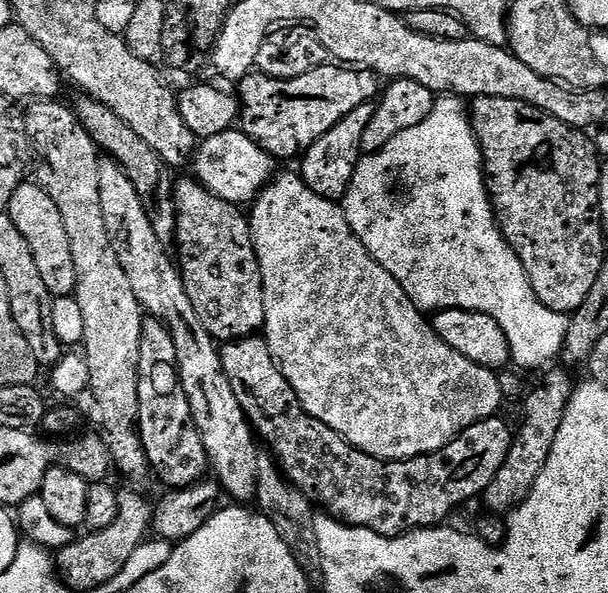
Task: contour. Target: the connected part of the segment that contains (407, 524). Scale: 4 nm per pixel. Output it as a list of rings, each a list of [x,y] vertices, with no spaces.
[[[256,335],[254,337],[242,337],[240,341],[228,341],[226,344],[222,346],[221,349],[222,355],[223,355],[223,369],[227,372],[227,378],[229,379],[229,383],[233,383],[233,391],[237,395],[237,399],[241,403],[241,407],[246,411],[247,413],[247,420],[251,422],[252,430],[257,434],[258,440],[262,442],[264,446],[265,444],[268,445],[270,456],[274,457],[279,468],[282,469],[283,474],[287,476],[287,478],[296,485],[298,489],[302,491],[304,495],[307,496],[309,500],[312,501],[324,514],[330,515],[332,517],[336,517],[339,521],[342,521],[345,525],[359,525],[363,529],[368,529],[369,531],[373,531],[374,533],[379,533],[382,535],[382,537],[399,537],[403,533],[410,533],[412,529],[429,529],[432,527],[439,527],[444,524],[443,521],[446,519],[447,516],[450,515],[451,512],[454,511],[455,508],[458,507],[458,505],[463,505],[466,503],[466,501],[471,501],[476,498],[478,498],[487,488],[489,487],[489,483],[493,483],[493,479],[497,475],[497,471],[501,471],[501,463],[505,463],[505,459],[509,455],[509,451],[511,450],[511,442],[513,440],[513,429],[510,429],[509,426],[506,425],[505,422],[502,421],[502,416],[496,415],[494,417],[486,417],[483,421],[478,421],[477,423],[473,423],[470,425],[468,429],[464,433],[460,433],[459,436],[453,438],[451,442],[448,443],[445,447],[441,447],[437,450],[436,453],[427,453],[424,457],[411,457],[407,461],[382,461],[381,459],[377,459],[373,455],[369,455],[365,451],[361,451],[357,447],[353,447],[352,445],[347,442],[347,440],[342,437],[341,435],[337,435],[337,431],[333,431],[333,427],[325,427],[325,423],[321,423],[321,419],[313,419],[313,415],[309,415],[309,411],[305,411],[305,407],[301,407],[301,399],[297,399],[297,391],[293,391],[293,387],[289,387],[289,379],[285,379],[285,375],[283,372],[279,369],[279,364],[275,362],[275,356],[271,354],[271,351],[269,347],[267,346],[266,340],[262,336]]]

